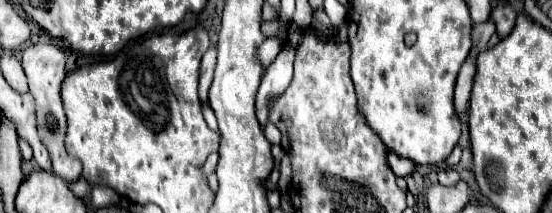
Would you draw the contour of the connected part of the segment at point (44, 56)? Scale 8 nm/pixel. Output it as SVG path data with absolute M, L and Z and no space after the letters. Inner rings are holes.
M47 43L29 45L23 51L23 71L25 71L27 81L29 81L29 91L35 97L35 103L37 103L39 137L51 153L53 173L57 177L61 177L63 181L75 181L75 179L79 179L81 165L79 165L79 161L71 159L71 155L65 151L67 121L65 121L65 111L63 111L63 101L61 101L61 85L63 85L65 75L67 75L67 71L65 71L65 53L59 47L47 45Z

